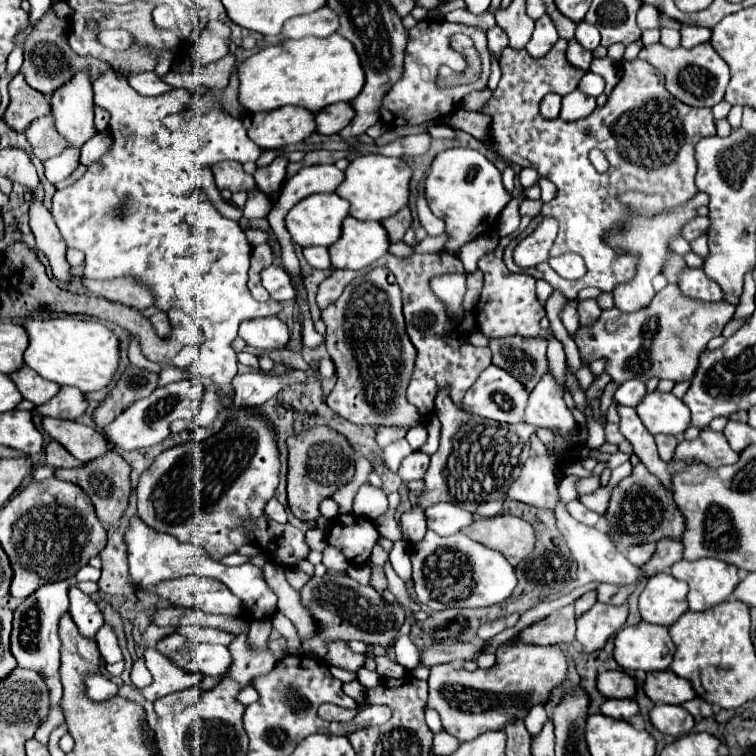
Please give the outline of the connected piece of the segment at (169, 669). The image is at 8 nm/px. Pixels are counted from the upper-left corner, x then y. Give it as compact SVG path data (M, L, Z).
M146 649L144 661L148 671L152 673L152 683L140 689L146 701L156 701L168 693L182 691L200 683L200 675L176 669L176 665L172 665L162 653L156 653L154 649Z

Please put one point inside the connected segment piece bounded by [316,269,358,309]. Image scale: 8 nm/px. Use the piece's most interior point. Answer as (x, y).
(330, 289)

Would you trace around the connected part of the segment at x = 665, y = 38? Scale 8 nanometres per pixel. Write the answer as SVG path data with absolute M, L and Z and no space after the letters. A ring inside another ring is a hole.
M662 29L660 43L670 47L670 49L676 49L676 47L680 47L680 33L674 31L674 29Z

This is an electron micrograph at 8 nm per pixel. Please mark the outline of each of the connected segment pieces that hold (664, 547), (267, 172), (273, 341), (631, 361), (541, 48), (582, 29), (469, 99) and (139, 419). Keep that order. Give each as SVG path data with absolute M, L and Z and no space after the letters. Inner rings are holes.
M680 537L674 539L660 539L658 541L658 549L654 553L654 559L650 561L650 565L644 565L642 569L646 571L646 577L658 575L658 573L668 573L670 567L682 559L684 553L684 543Z
M280 153L270 165L266 167L258 167L254 171L254 179L256 179L256 185L262 193L276 193L280 189L280 185L284 183L284 177L286 177L286 165L288 165L288 159Z
M266 317L266 319L256 319L256 321L244 321L244 325L240 325L240 337L250 347L286 349L290 341L290 329L280 319Z
M668 285L656 293L652 303L640 311L624 313L614 307L611 292L602 292L597 301L602 315L592 325L582 325L574 333L574 343L580 351L582 363L606 359L606 373L614 383L626 379L670 379L690 381L696 371L696 357L700 349L706 349L708 341L722 333L724 325L732 319L736 307L726 301L708 303L692 297L684 297L676 285Z
M542 15L536 21L536 27L534 27L530 43L526 45L526 51L532 57L544 57L554 47L556 41L558 41L558 33L556 33L556 27L554 27L552 19L548 15Z
M580 21L576 27L575 38L586 49L594 51L600 45L601 35L594 25L590 25L588 21Z
M490 89L470 93L470 95L466 95L464 101L462 101L462 109L466 109L466 111L482 111L482 107L484 107L486 101L490 99L490 95L492 95Z
M182 379L182 381L156 389L150 397L134 401L112 423L108 423L104 427L110 445L116 445L124 451L134 451L134 449L152 447L152 445L164 441L170 435L168 425L174 419L192 419L198 413L200 401L202 401L202 391L204 391L204 387L198 379ZM194 389L200 389L200 391L194 391Z

